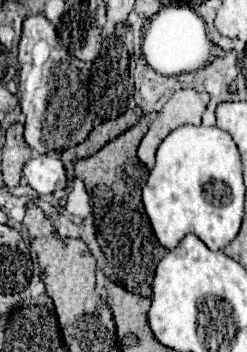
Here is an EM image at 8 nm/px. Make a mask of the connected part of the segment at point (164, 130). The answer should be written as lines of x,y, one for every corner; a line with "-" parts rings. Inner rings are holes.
194,89
176,91
168,99
168,103
162,107
156,121
150,125
144,139
140,141
138,159
148,169
152,169
154,167
154,153
156,153
158,145
162,143
162,139
180,125
186,125
186,123
200,125
200,119
202,119
206,105
208,105
208,93
198,93

